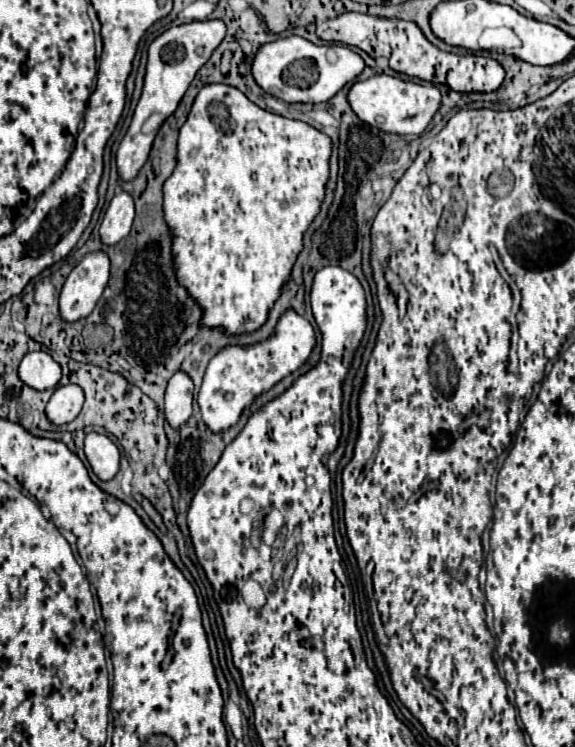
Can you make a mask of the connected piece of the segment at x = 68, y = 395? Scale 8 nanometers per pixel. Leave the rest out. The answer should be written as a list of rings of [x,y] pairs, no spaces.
[[[77,385],[57,387],[45,407],[45,415],[47,415],[49,423],[53,423],[53,425],[71,423],[79,415],[83,401],[85,401],[85,397],[83,397],[81,387],[77,387]]]

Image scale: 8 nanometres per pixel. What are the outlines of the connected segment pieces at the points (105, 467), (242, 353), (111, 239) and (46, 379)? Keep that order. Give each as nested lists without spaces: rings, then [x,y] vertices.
[[[89,433],[85,437],[85,457],[101,481],[113,479],[119,471],[119,449],[105,435]]]
[[[285,311],[279,319],[277,331],[265,343],[255,347],[225,347],[219,351],[203,377],[203,385],[197,395],[199,411],[213,433],[223,433],[231,425],[235,425],[241,413],[255,401],[255,397],[267,393],[275,383],[283,377],[289,377],[293,371],[303,367],[315,349],[315,333],[309,321],[305,321],[295,311]]]
[[[119,191],[111,199],[111,203],[105,211],[105,217],[101,221],[101,227],[99,227],[101,243],[113,245],[113,243],[121,241],[125,235],[129,235],[129,229],[133,225],[133,215],[135,215],[135,209],[133,209],[131,195],[125,191]]]
[[[45,351],[27,353],[19,365],[19,379],[37,391],[55,389],[61,379],[61,367]]]

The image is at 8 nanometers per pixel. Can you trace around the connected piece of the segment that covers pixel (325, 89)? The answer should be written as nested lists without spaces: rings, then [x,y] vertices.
[[[291,35],[263,45],[253,59],[253,77],[261,89],[287,103],[323,103],[365,69],[365,61],[345,45],[313,45]]]

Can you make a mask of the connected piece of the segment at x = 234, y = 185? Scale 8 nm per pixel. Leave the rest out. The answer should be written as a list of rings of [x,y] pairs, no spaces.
[[[209,83],[203,85],[193,101],[193,107],[187,115],[185,125],[179,131],[177,141],[177,165],[171,173],[171,177],[163,183],[163,217],[165,223],[173,235],[173,265],[175,265],[175,279],[179,285],[183,285],[189,295],[197,301],[201,307],[201,327],[205,329],[221,329],[225,335],[237,335],[237,333],[251,333],[257,331],[265,321],[273,307],[273,303],[281,297],[283,287],[289,283],[293,263],[297,255],[303,249],[303,235],[313,223],[313,219],[319,215],[321,203],[325,199],[325,187],[329,181],[329,155],[333,149],[333,141],[323,131],[315,129],[309,123],[285,119],[281,115],[269,113],[255,103],[251,103],[239,89],[225,85],[225,83]]]

